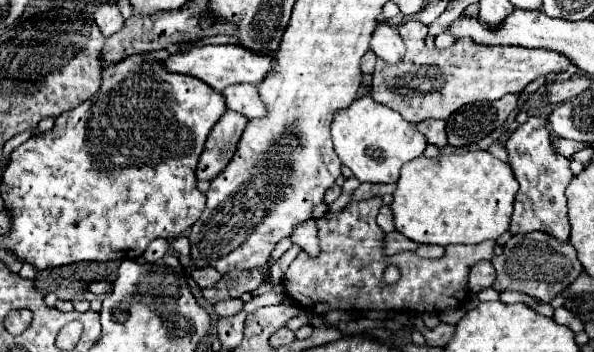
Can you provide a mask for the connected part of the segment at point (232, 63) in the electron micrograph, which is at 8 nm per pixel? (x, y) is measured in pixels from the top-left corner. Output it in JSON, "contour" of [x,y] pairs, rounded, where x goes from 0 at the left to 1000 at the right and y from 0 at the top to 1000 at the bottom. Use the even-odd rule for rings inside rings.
{"contour":[[[342,128],[342,134],[325,134],[322,145],[311,145],[311,151],[301,145],[298,156],[288,156],[285,168],[278,168],[274,179],[281,202],[325,213],[352,236],[362,259],[379,259],[386,241],[396,241],[396,236],[436,241],[460,202],[463,151],[449,156],[449,151],[423,145],[406,128]]]}

